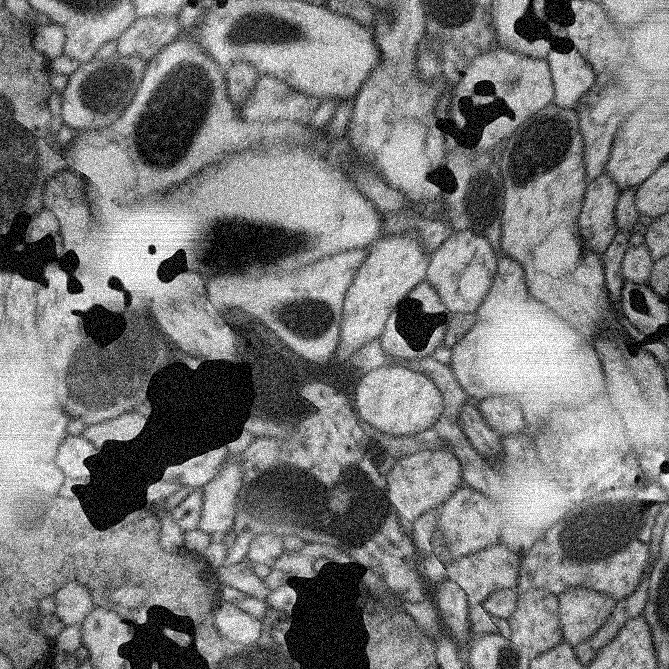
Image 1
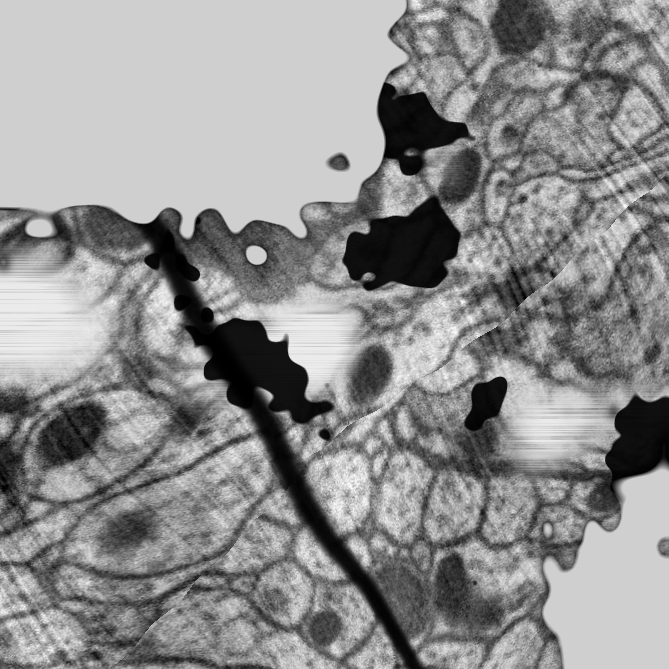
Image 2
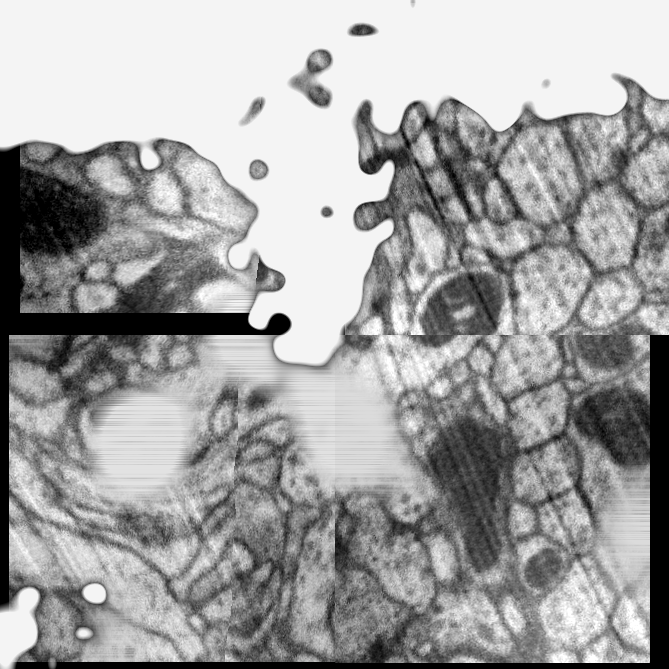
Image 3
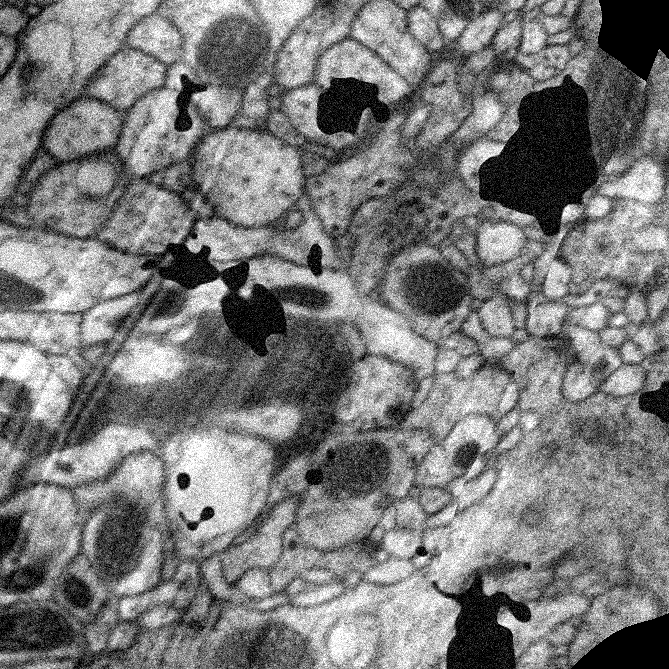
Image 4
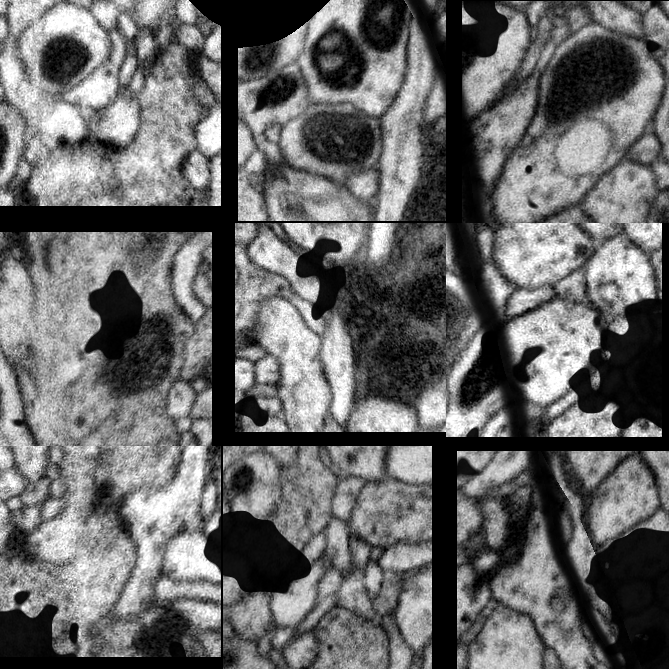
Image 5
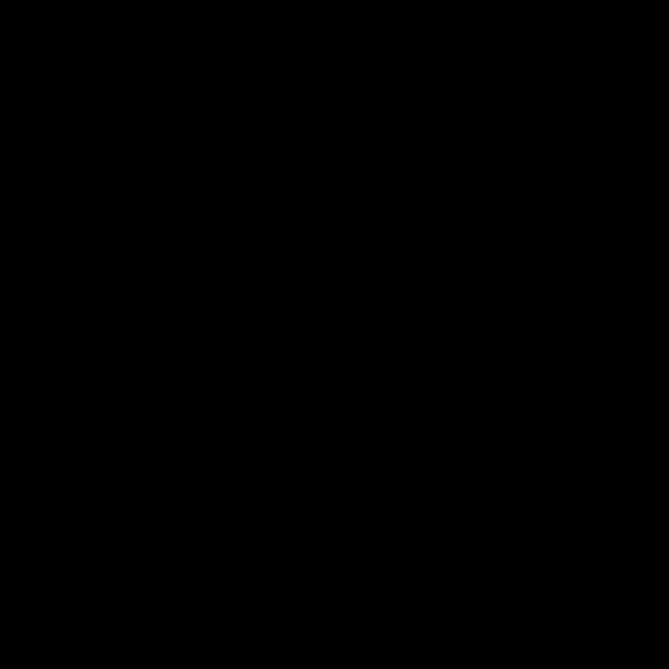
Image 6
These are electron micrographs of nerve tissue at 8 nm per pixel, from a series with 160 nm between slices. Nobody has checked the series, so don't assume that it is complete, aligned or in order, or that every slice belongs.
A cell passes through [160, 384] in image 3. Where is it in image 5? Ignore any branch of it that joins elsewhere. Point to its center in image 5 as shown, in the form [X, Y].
[282, 330]

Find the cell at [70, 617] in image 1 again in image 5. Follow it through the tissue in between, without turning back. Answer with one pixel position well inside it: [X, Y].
[189, 559]

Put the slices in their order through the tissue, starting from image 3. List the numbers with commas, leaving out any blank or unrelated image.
3, 2, 5, 4, 1

